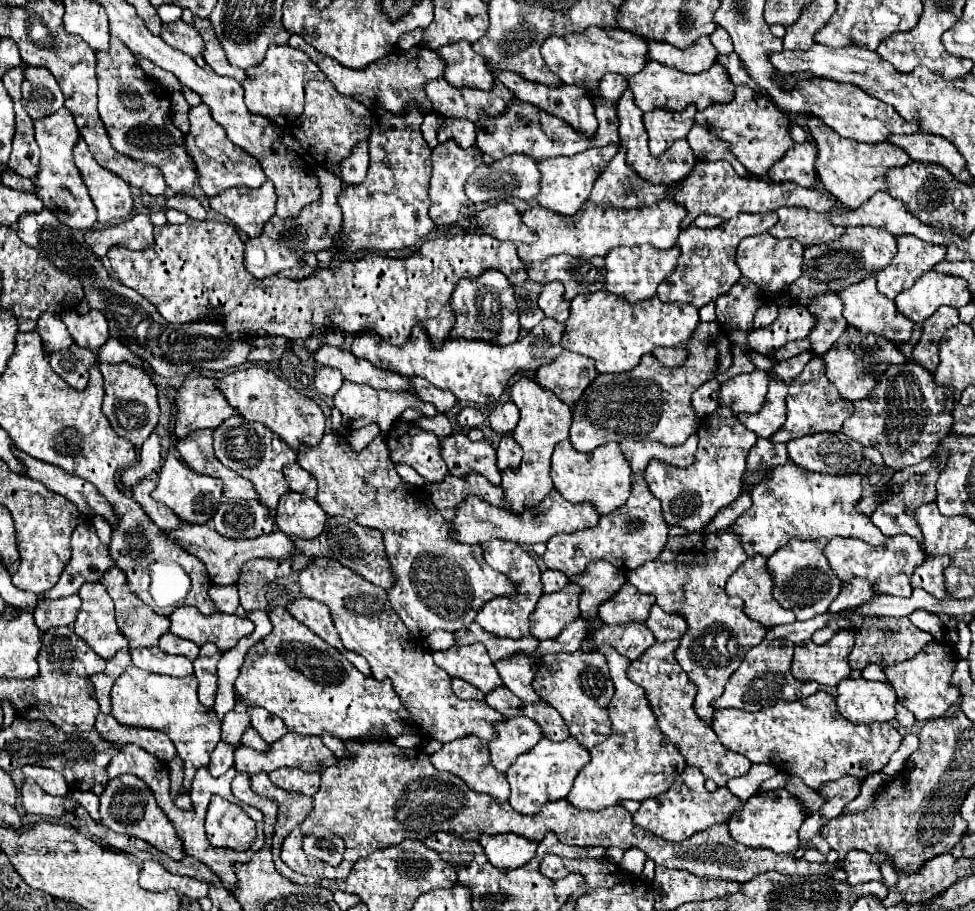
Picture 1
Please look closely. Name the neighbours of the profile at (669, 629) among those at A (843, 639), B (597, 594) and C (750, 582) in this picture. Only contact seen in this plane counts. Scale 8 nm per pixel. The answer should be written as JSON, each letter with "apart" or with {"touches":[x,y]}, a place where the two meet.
{"A":"apart","B":"apart","C":"apart"}

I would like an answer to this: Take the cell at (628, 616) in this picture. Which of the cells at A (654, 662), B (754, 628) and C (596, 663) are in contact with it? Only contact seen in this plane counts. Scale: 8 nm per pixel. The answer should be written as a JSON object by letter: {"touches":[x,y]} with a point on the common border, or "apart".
{"A":"apart","B":{"touches":[641,591]},"C":"apart"}

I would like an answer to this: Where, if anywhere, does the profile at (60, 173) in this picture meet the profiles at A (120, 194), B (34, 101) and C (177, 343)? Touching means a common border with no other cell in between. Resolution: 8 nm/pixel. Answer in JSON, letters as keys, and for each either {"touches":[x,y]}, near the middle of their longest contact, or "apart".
{"A":{"touches":[84,182]},"B":{"touches":[48,114]},"C":{"touches":[61,221]}}

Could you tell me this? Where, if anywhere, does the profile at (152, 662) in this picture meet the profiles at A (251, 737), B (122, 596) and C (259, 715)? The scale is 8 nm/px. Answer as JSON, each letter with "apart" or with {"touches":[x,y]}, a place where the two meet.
{"A":"apart","B":{"touches":[143,646]},"C":"apart"}

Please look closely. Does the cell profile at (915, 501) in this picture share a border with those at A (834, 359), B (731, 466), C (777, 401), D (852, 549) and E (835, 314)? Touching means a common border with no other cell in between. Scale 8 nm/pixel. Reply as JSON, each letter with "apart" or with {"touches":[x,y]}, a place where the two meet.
{"A":"apart","B":"apart","C":"apart","D":{"touches":[907,534]},"E":"apart"}

